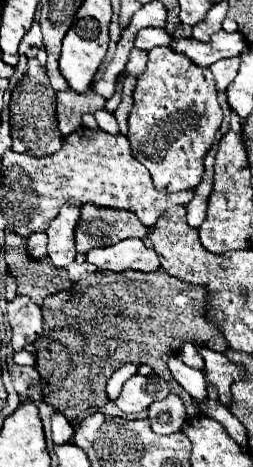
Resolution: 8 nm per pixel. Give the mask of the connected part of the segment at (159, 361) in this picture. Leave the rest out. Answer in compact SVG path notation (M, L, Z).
M164 268L148 274L138 270L96 270L82 274L72 288L50 294L42 304L44 332L34 346L44 400L74 424L86 410L108 402L106 382L114 370L136 362L148 364L168 382L170 392L184 402L190 418L198 416L194 398L170 374L168 358L176 356L184 342L208 346L210 350L230 348L222 330L208 320L208 304L206 286L172 278Z

